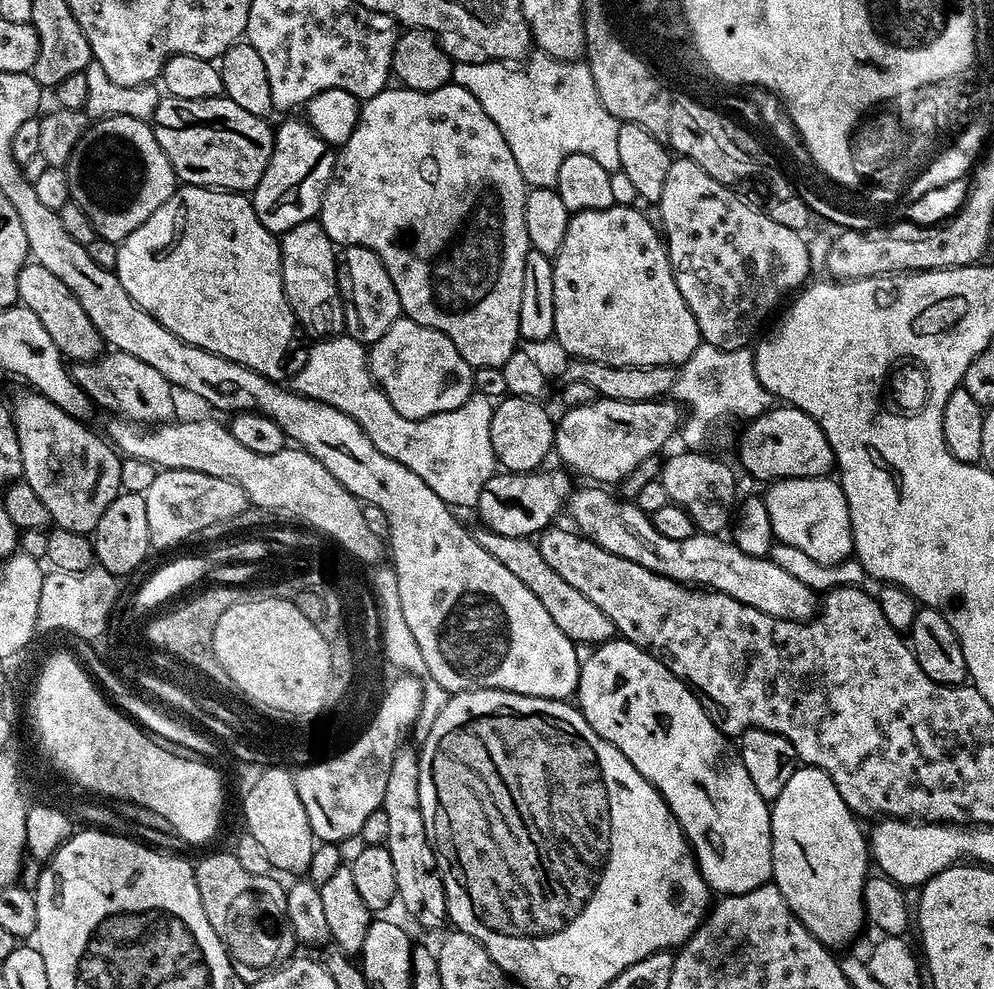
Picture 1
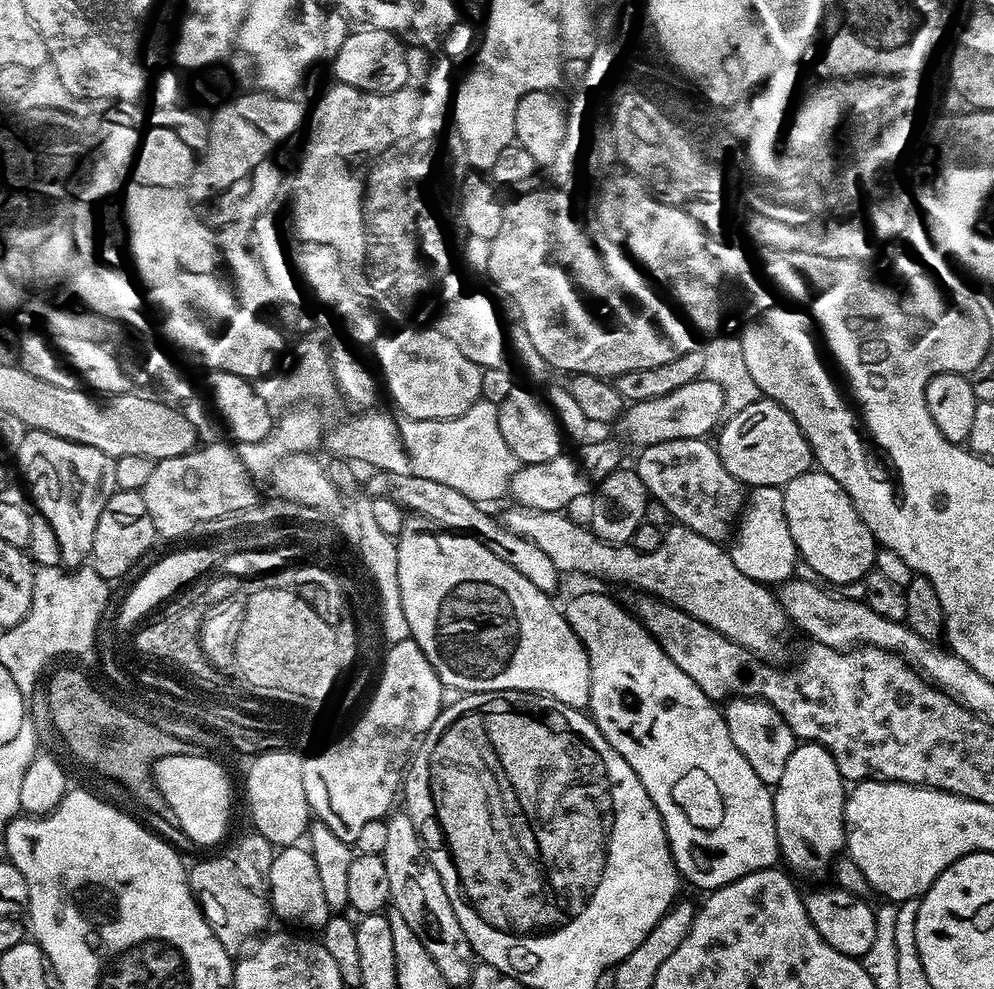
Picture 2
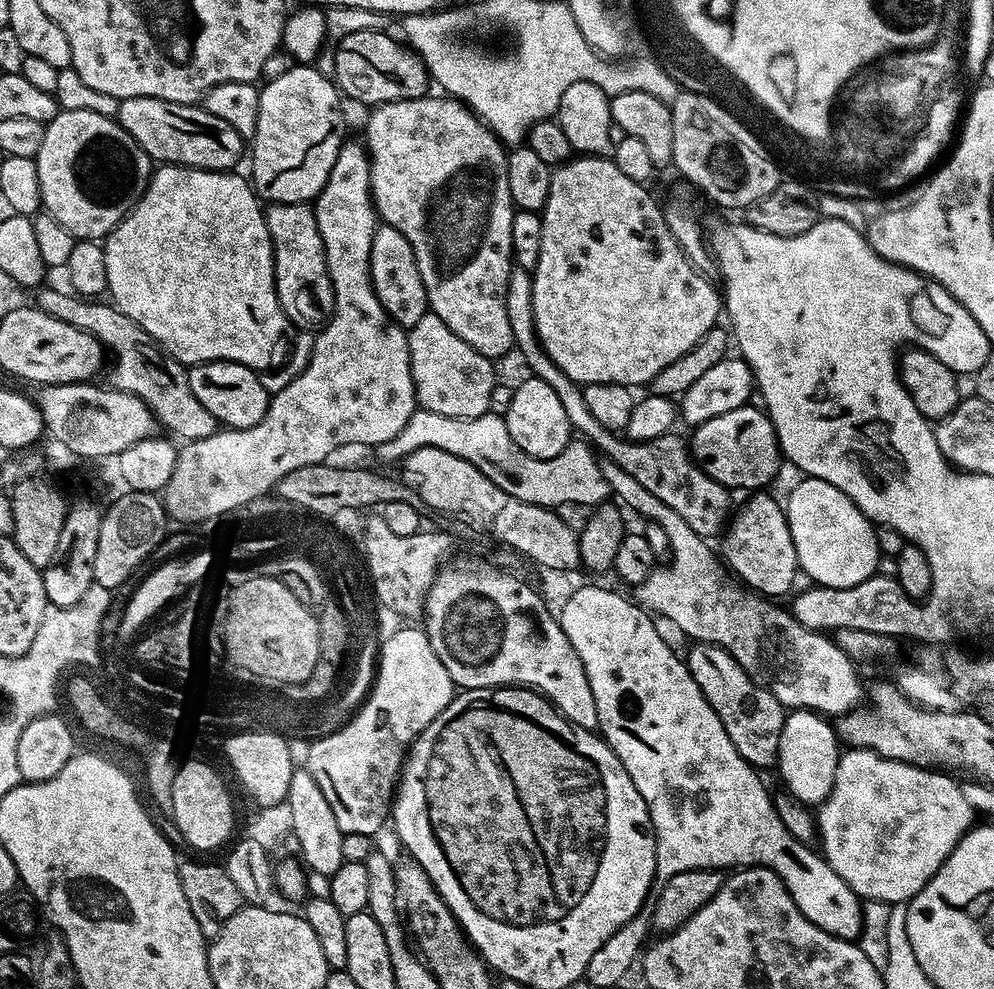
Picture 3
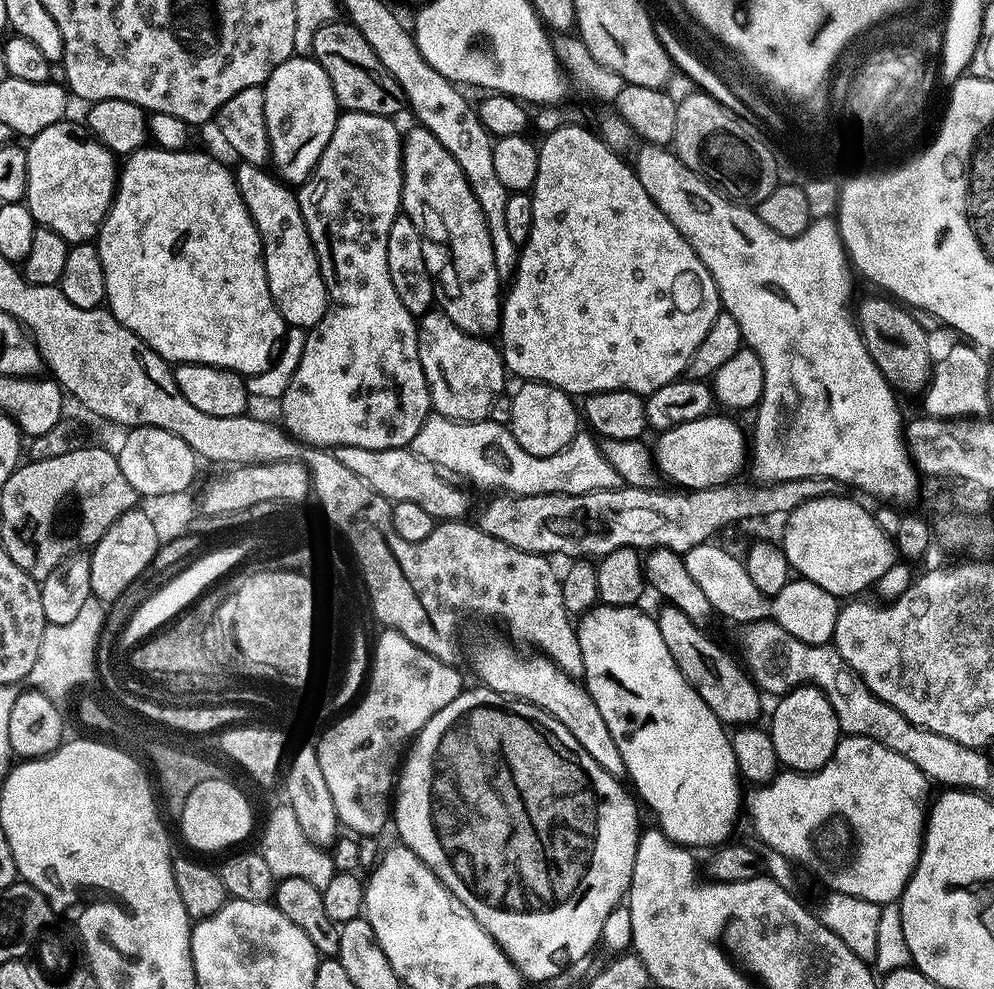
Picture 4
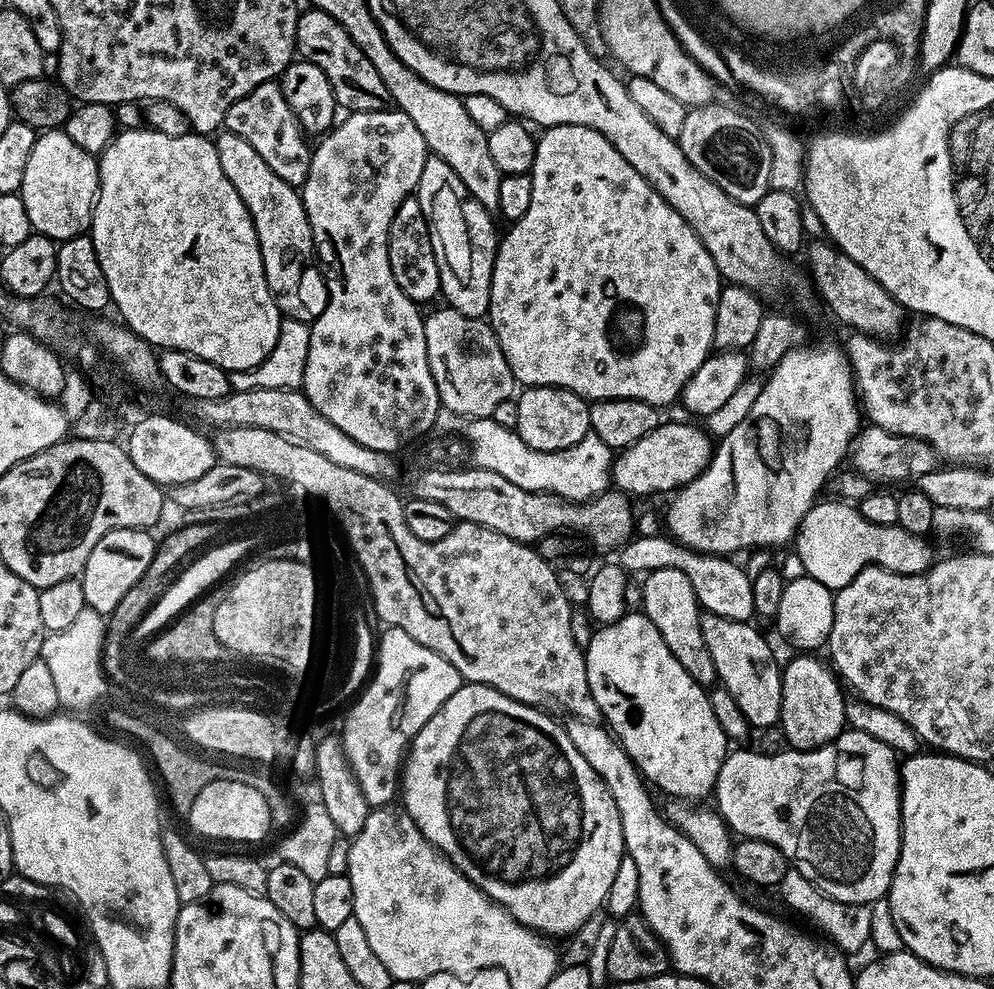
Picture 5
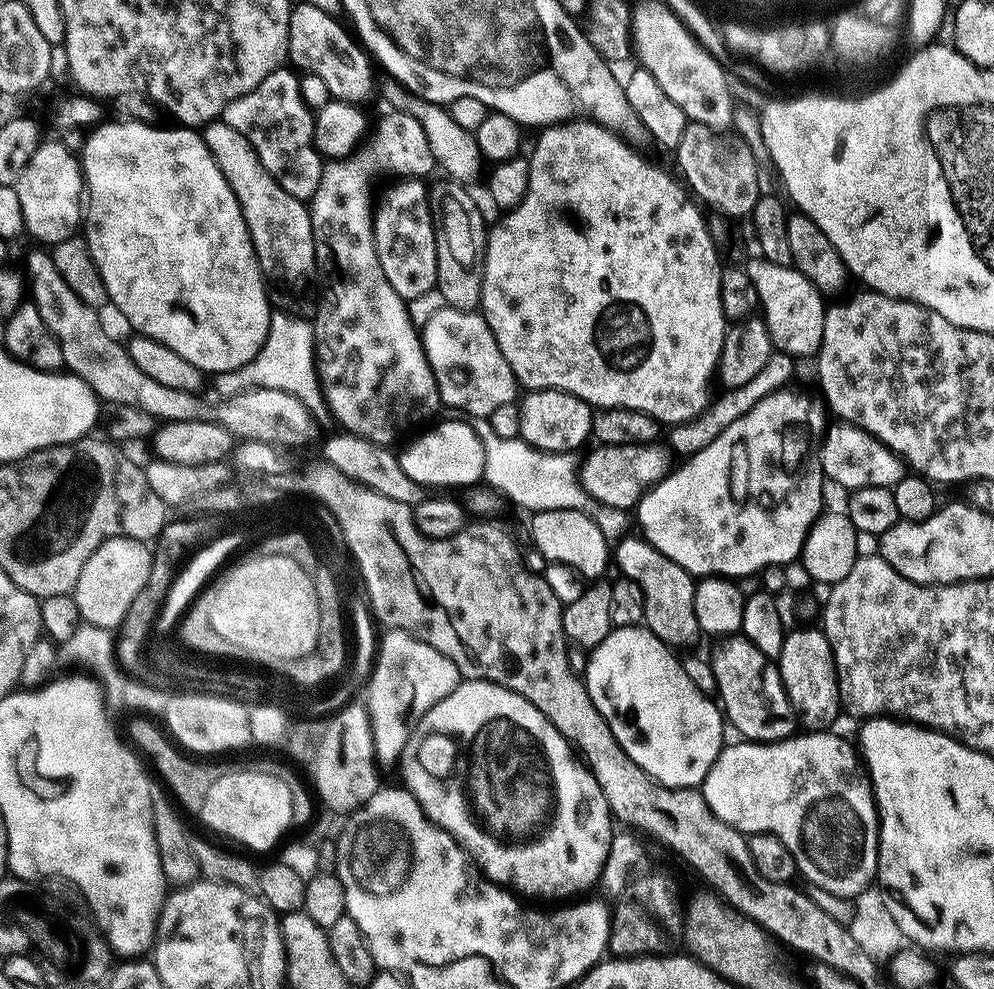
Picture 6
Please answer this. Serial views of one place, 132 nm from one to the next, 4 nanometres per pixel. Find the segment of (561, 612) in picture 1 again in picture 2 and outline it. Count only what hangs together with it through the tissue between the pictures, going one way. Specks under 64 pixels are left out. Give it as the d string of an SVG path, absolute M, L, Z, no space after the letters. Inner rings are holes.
M373 471L371 475L372 477L369 475L366 480L366 491L369 495L390 498L402 509L423 518L429 525L435 526L437 529L471 534L475 540L482 542L482 546L486 546L486 550L490 550L490 554L502 558L502 562L506 562L506 566L514 566L514 570L518 570L518 574L522 574L522 578L534 582L534 586L538 586L538 590L549 594L555 593L558 571L550 557L534 542L507 529L496 516L492 517L484 509L487 507L466 498L466 494L462 494L450 486L442 486L442 482L431 481L430 478L414 478L414 474L390 474L378 471Z

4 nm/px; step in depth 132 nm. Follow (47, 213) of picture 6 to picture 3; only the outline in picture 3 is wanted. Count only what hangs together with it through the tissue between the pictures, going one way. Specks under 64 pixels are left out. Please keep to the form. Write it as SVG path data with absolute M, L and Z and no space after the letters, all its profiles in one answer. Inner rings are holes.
M60 110L44 125L42 150L34 158L38 166L40 202L77 240L103 241L124 220L125 216L148 188L154 171L152 157L134 142L134 138L111 116L94 114L94 110Z

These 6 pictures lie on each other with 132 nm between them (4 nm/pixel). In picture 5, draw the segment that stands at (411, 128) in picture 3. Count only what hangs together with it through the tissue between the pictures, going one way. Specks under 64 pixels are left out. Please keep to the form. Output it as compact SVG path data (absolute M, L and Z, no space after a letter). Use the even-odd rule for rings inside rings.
M429 155L426 166L422 166L422 178L418 178L414 198L422 206L422 214L428 223L430 238L434 246L434 254L438 262L438 274L440 275L440 290L447 307L458 310L458 314L466 314L466 318L475 320L487 317L490 306L490 282L492 271L496 261L496 246L498 243L498 231L492 225L493 213L484 208L462 186L462 178L442 162L442 158Z

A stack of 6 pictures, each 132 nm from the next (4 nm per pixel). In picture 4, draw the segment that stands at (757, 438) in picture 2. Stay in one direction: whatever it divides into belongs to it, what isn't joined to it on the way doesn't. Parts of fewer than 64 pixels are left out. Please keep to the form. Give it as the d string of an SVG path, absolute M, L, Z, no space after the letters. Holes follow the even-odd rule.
M709 414L694 422L682 422L668 428L655 438L654 455L656 467L665 481L673 480L680 490L716 488L737 479L740 471L745 471L750 456L750 444L746 432L739 428L728 416Z

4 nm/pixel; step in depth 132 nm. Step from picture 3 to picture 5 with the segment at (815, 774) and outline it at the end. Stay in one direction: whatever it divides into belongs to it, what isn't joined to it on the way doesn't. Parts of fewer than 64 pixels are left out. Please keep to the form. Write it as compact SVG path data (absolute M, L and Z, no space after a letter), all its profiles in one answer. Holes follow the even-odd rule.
M796 654L789 664L785 663L782 668L782 714L780 715L779 731L784 731L784 736L791 747L821 748L823 744L830 744L834 738L845 731L846 721L846 695L837 673L827 663L819 660L816 654Z

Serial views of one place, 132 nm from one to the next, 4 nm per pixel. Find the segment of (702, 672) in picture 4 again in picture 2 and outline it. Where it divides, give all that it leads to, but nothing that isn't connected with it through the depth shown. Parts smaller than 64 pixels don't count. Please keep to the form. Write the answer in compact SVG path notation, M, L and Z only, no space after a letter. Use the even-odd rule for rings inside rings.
M737 696L723 705L726 730L730 730L730 738L734 746L738 746L738 754L750 762L754 774L762 778L762 782L775 786L786 771L786 761L798 743L796 735L786 726L782 714L774 710L764 700L751 700L745 696Z

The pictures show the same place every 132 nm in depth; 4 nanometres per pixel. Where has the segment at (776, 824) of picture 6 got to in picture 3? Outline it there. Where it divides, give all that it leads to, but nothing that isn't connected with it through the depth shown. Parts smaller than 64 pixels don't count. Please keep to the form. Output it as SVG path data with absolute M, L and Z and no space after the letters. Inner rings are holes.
M848 748L841 755L838 770L834 774L832 792L824 799L823 804L819 805L814 819L818 829L818 844L822 849L824 859L836 871L838 878L842 878L842 882L846 882L846 886L850 886L850 890L854 890L857 896L865 901L880 900L888 905L902 904L913 900L922 890L922 886L926 886L926 882L930 882L930 878L934 878L934 874L938 874L938 870L946 862L946 858L952 853L954 846L958 846L958 842L974 824L974 819L972 820L974 811L970 802L966 802L966 794L961 781L951 780L948 776L951 775L947 771L920 768L916 764L887 760L878 755L877 752L871 752L865 748Z

